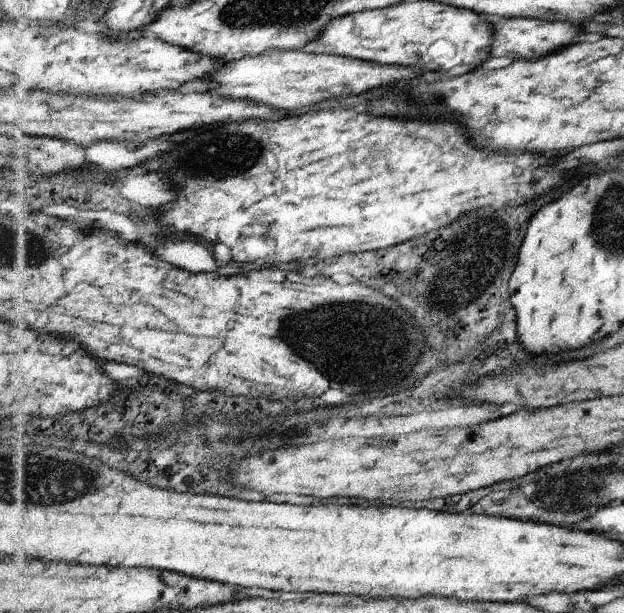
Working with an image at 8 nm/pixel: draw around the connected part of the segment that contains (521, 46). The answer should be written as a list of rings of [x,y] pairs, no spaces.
[[[511,17],[503,23],[495,25],[495,41],[490,47],[489,57],[501,57],[503,55],[515,59],[540,59],[553,51],[572,45],[577,35],[583,32],[580,25],[546,21],[538,18]]]

